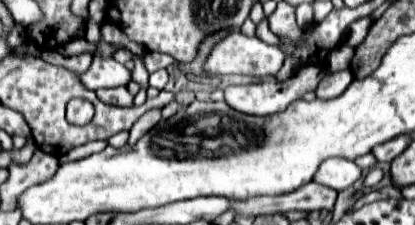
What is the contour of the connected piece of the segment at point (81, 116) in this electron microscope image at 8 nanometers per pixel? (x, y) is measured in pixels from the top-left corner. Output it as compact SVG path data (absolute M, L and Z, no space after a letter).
M74 98L68 102L66 118L70 124L84 126L84 124L88 124L88 120L92 120L92 116L94 116L94 108L92 108L92 104L88 104L88 100Z

